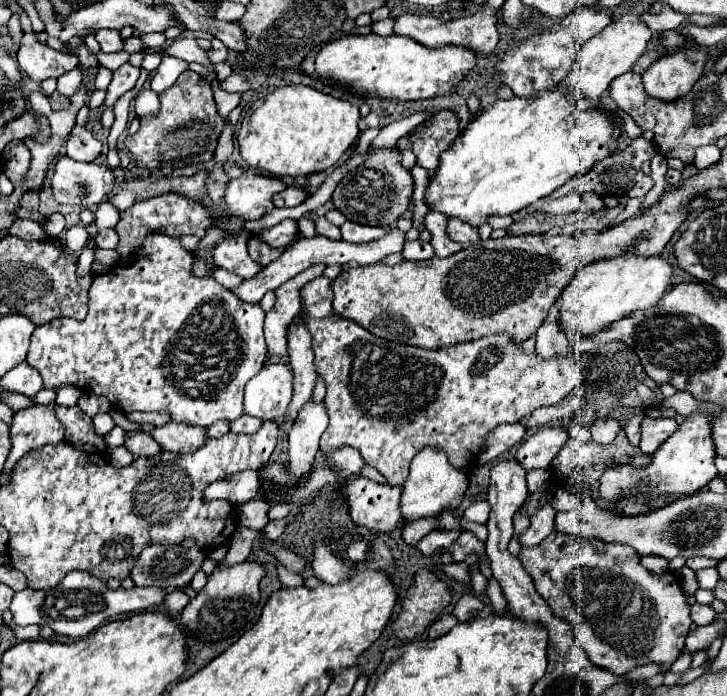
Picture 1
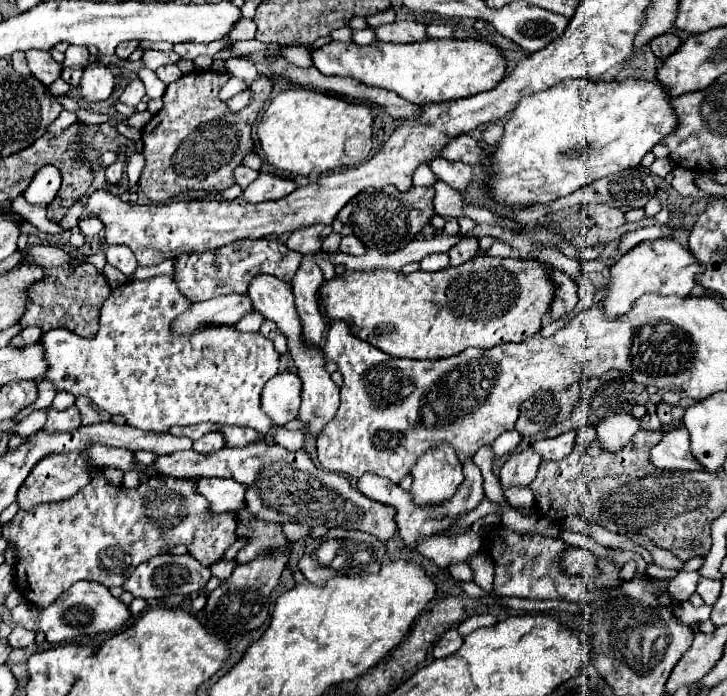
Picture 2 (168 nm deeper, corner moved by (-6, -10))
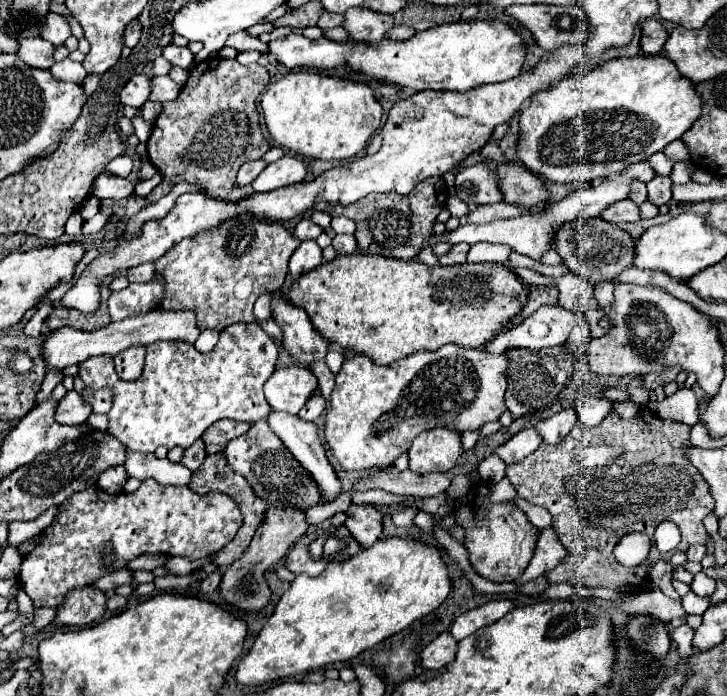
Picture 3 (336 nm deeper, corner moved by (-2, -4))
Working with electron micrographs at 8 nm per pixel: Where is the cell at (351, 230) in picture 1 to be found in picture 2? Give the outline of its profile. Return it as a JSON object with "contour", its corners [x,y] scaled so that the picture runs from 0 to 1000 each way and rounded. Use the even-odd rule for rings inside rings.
{"contour":[[[476,339],[476,342],[470,342],[468,362],[484,365],[484,368],[498,368],[498,365],[503,362],[503,356],[498,353],[498,348],[495,348],[490,339]]]}

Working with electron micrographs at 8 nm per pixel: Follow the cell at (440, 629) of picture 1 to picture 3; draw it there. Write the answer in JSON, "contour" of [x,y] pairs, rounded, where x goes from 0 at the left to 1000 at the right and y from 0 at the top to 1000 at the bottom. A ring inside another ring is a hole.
{"contour":[[[608,908],[578,937],[578,951],[583,960],[602,963],[611,960],[616,951],[622,951],[624,943],[627,943],[627,920],[619,908]]]}

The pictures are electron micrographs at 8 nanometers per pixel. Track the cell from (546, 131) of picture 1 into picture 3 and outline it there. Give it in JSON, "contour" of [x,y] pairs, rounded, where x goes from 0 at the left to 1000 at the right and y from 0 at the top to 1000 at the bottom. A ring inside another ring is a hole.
{"contour":[[[902,78],[902,80],[869,80],[869,83],[845,83],[845,86],[836,86],[831,89],[828,95],[817,98],[814,103],[806,103],[806,106],[790,106],[790,109],[779,109],[776,115],[770,115],[762,126],[757,129],[746,129],[746,132],[737,132],[732,138],[732,147],[729,152],[724,152],[718,161],[715,161],[715,195],[713,195],[713,207],[710,207],[710,224],[713,230],[729,244],[735,247],[737,253],[748,253],[751,259],[757,261],[768,261],[768,264],[781,264],[781,261],[812,261],[814,256],[823,256],[823,253],[847,253],[853,250],[858,241],[864,241],[867,236],[875,236],[875,233],[883,233],[889,230],[891,224],[908,218],[916,207],[922,207],[924,201],[933,201],[949,181],[952,175],[963,167],[963,138],[957,135],[955,129],[955,121],[946,118],[924,89],[919,89],[916,78]]]}

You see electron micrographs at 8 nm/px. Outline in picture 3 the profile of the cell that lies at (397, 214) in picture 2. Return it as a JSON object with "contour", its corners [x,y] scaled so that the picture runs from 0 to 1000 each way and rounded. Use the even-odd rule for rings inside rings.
{"contour":[[[589,256],[578,261],[578,267],[572,267],[572,273],[567,273],[558,282],[550,282],[545,276],[509,279],[479,296],[454,296],[448,305],[454,310],[476,310],[490,319],[487,342],[503,365],[564,374],[580,359],[583,342],[594,336],[594,322],[605,307],[605,302],[613,296],[613,282],[616,273],[611,259]]]}

